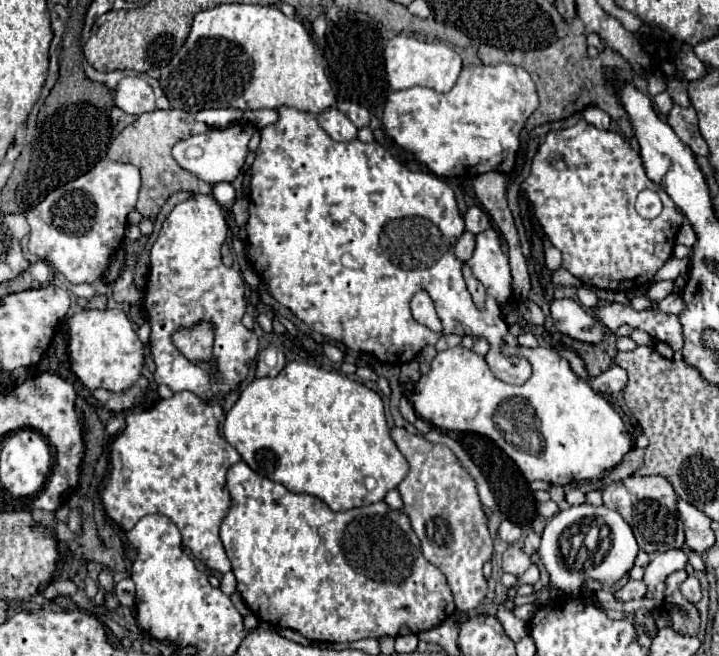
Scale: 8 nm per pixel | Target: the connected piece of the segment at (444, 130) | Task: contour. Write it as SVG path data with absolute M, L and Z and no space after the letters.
M474 65L464 67L456 85L448 93L438 93L428 87L410 87L404 91L392 91L384 107L386 133L406 151L410 151L420 163L424 163L438 177L476 177L480 173L498 171L510 173L520 149L520 131L526 119L538 109L536 85L528 71L518 65Z

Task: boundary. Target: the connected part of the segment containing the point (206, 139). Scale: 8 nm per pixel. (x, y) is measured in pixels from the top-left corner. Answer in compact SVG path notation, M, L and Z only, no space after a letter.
M236 123L226 129L212 129L208 133L192 135L186 141L180 141L172 149L172 155L180 163L180 167L184 167L186 171L204 179L210 185L216 185L220 181L232 183L240 175L240 169L248 155L248 141L254 131L256 131L254 125L250 125L250 123Z

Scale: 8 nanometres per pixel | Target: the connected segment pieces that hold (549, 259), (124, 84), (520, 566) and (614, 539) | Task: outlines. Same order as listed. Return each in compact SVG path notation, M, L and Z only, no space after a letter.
M544 237L544 253L546 253L546 267L548 267L548 271L556 271L560 267L560 263L562 263L560 251L546 237Z
M124 77L116 89L116 107L128 115L142 115L156 109L152 87L140 77Z
M510 545L504 551L504 555L502 555L502 569L506 573L512 573L512 575L520 577L528 567L530 567L530 557L518 545Z
M578 505L570 507L568 511L560 511L550 519L542 533L542 545L538 553L550 575L548 587L576 597L586 579L594 579L602 585L614 585L620 581L634 567L638 543L630 525L618 511L612 511L604 505Z

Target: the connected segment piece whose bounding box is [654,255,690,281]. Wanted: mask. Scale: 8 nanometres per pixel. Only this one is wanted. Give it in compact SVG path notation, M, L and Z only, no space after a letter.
M688 255L688 257L684 257L684 259L670 257L670 259L666 261L666 265L656 273L656 277L654 277L654 279L658 279L658 281L664 281L664 279L674 281L682 271L686 271L686 269L688 269L688 265L690 265L690 255Z

